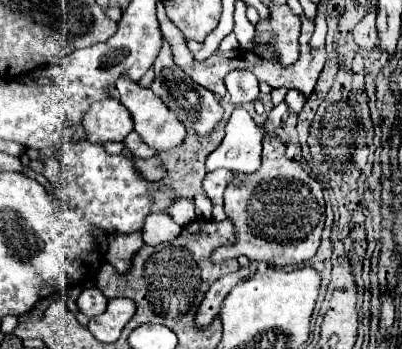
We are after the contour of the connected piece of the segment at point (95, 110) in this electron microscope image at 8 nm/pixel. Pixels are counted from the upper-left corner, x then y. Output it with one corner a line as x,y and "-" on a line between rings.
109,98
91,104
81,126
85,130
85,142
103,146
105,142
123,142
123,138
133,130
133,120
117,98

